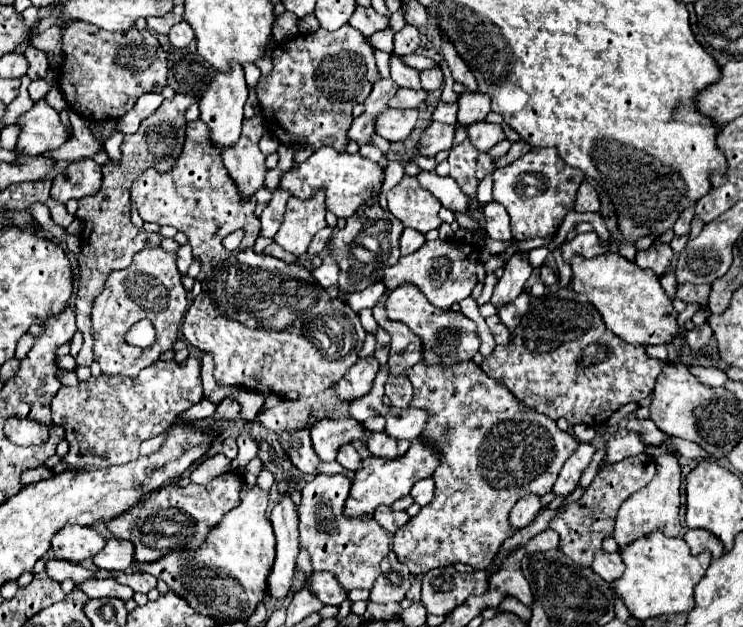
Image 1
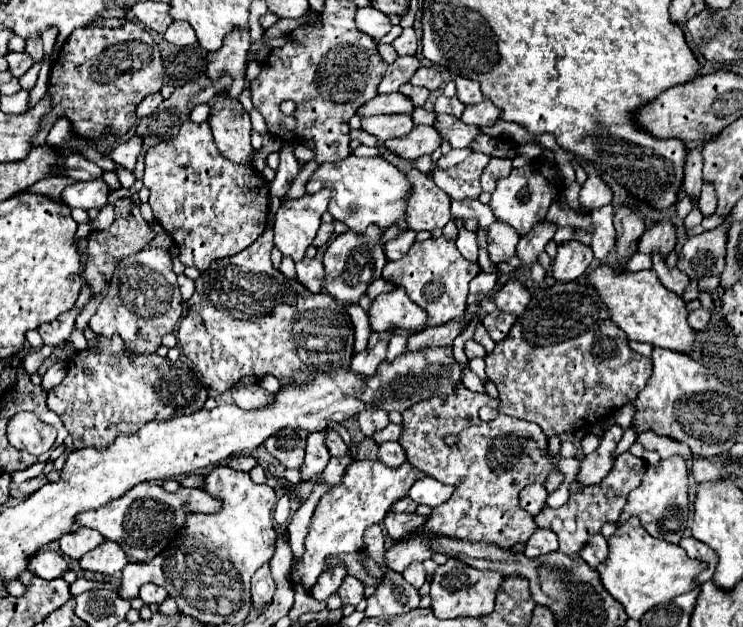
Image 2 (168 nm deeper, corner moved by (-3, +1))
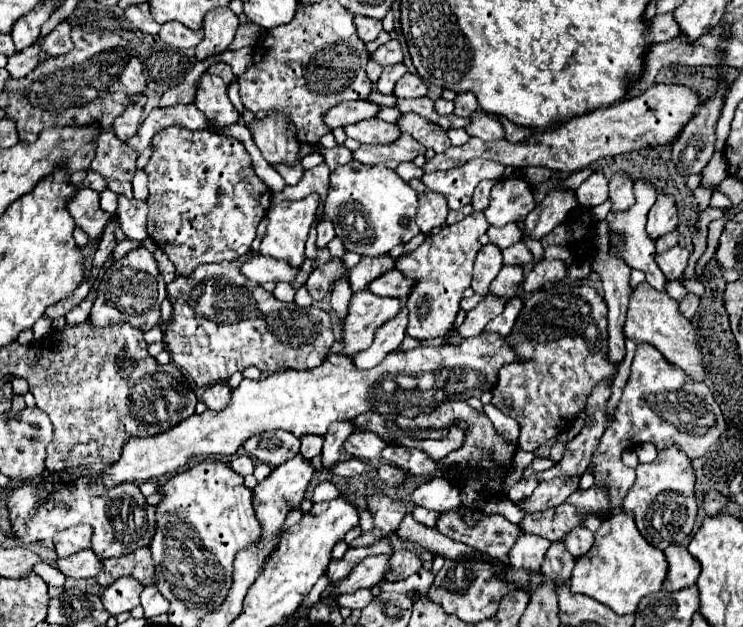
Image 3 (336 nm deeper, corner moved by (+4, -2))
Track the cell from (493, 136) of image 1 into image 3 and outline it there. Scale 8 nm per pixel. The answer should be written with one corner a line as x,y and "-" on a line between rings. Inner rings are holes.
405,113
399,119
399,129
403,133
409,133
413,139
417,139
427,149
433,149
435,153
445,153
451,147
451,141
447,137
449,131
443,129
441,125
435,125
419,117
417,113

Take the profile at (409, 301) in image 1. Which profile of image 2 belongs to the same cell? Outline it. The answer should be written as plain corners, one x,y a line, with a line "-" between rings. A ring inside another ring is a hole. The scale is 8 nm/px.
404,288
380,294
372,300
368,310
368,322
372,332
398,330
398,328
420,328
426,326
426,314
416,306

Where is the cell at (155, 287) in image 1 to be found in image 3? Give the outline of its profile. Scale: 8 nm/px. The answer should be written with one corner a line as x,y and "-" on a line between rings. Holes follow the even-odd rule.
145,247
129,251
121,261
113,263
99,281
97,299
89,315
93,327
105,327
113,323
129,323
141,333
147,333
151,327
161,325
161,303
167,297
167,285
157,269
153,253

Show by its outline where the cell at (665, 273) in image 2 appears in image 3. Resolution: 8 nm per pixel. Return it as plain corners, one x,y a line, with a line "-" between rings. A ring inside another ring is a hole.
637,181
637,183
633,185
633,189
635,189
635,201
637,201
637,203
635,203
629,211
625,211
625,213
609,213
609,215
607,215
609,231
611,231
611,233
623,233
623,235
625,235
625,247
623,247
623,249
613,249
611,253
613,253
613,255
619,255
621,259
625,259
625,263
627,263
629,267
641,269
641,271
647,275
647,283
649,283
651,287
655,287
655,289
659,289
659,291
665,291
667,279
665,279
665,275
661,273
659,265
655,263
655,243
653,243
653,241
649,239
649,235
645,233
647,213
649,213
649,209
653,207
657,195
655,195
655,191
651,189
651,185
647,185
647,183
643,183
643,181

